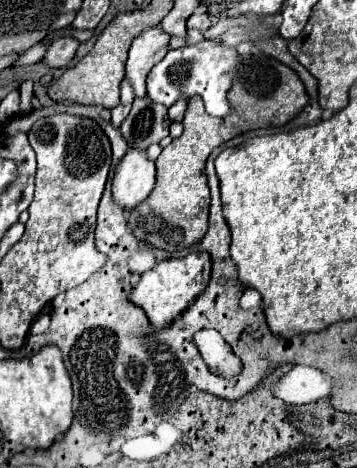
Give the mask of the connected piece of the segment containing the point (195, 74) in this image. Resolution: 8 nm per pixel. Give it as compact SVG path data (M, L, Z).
M203 40L195 46L183 46L179 50L169 50L169 54L157 62L147 74L147 96L159 104L171 106L179 96L201 96L205 110L211 116L227 116L231 112L227 104L227 90L231 88L231 74L239 54L235 48L223 48L211 40Z

